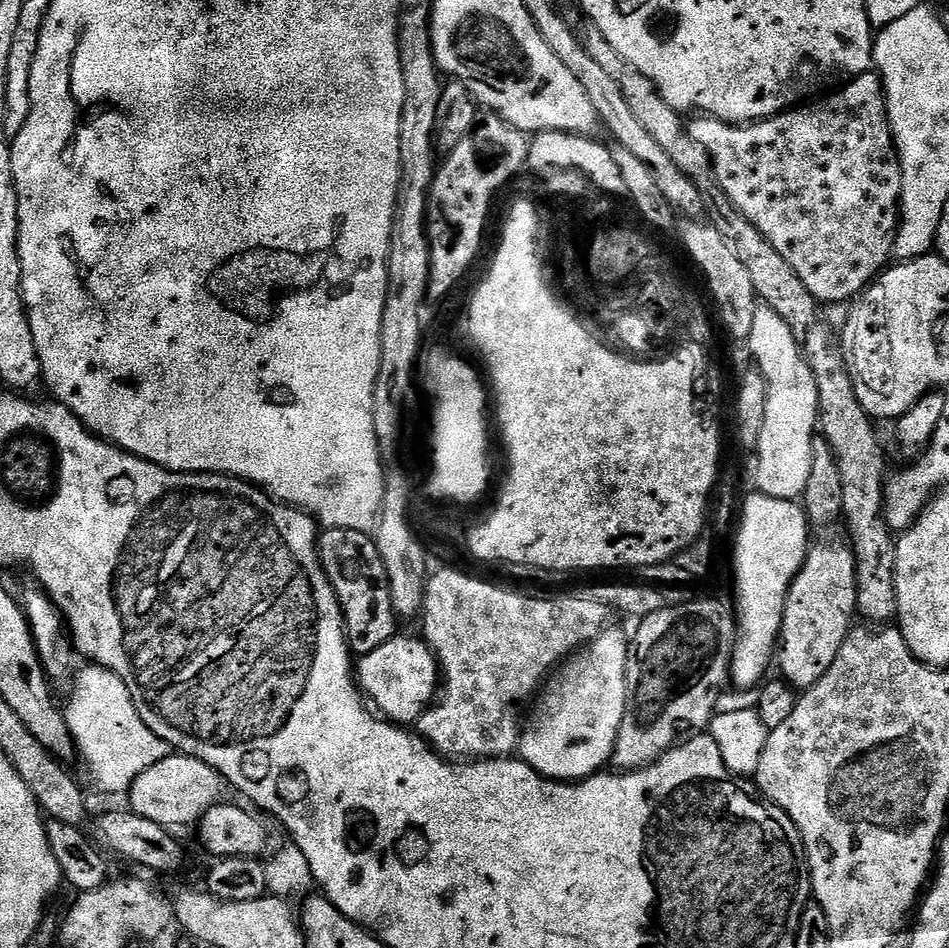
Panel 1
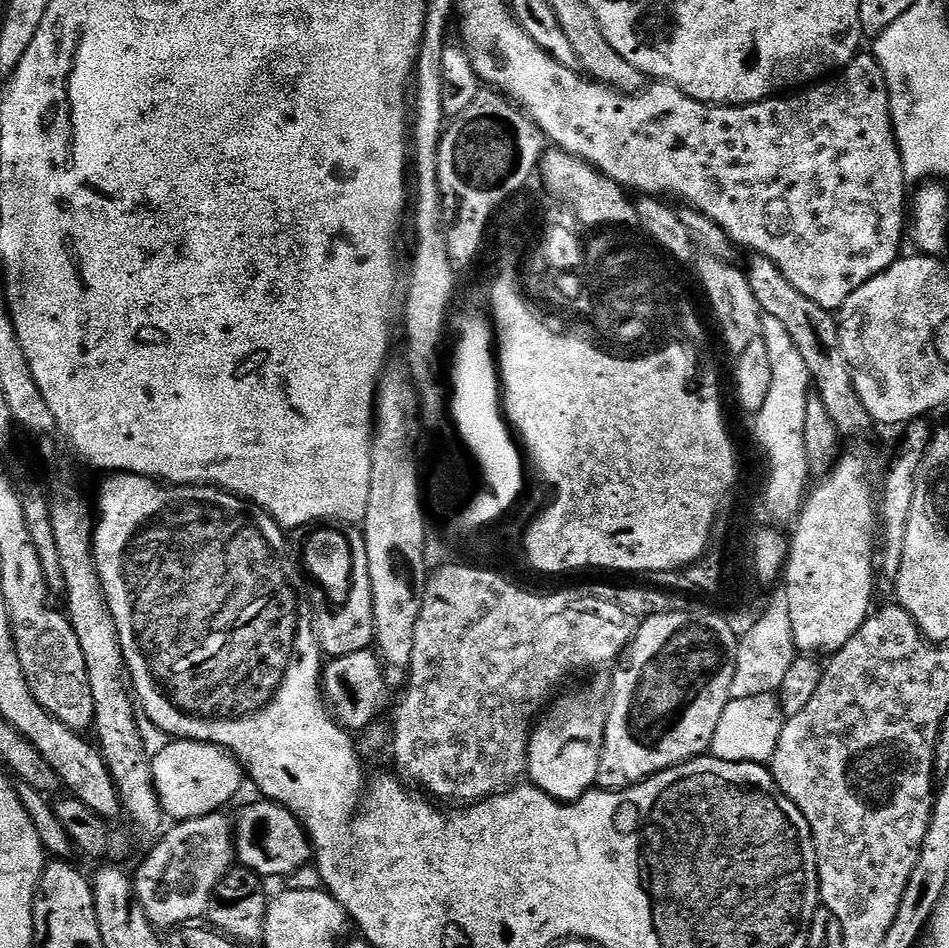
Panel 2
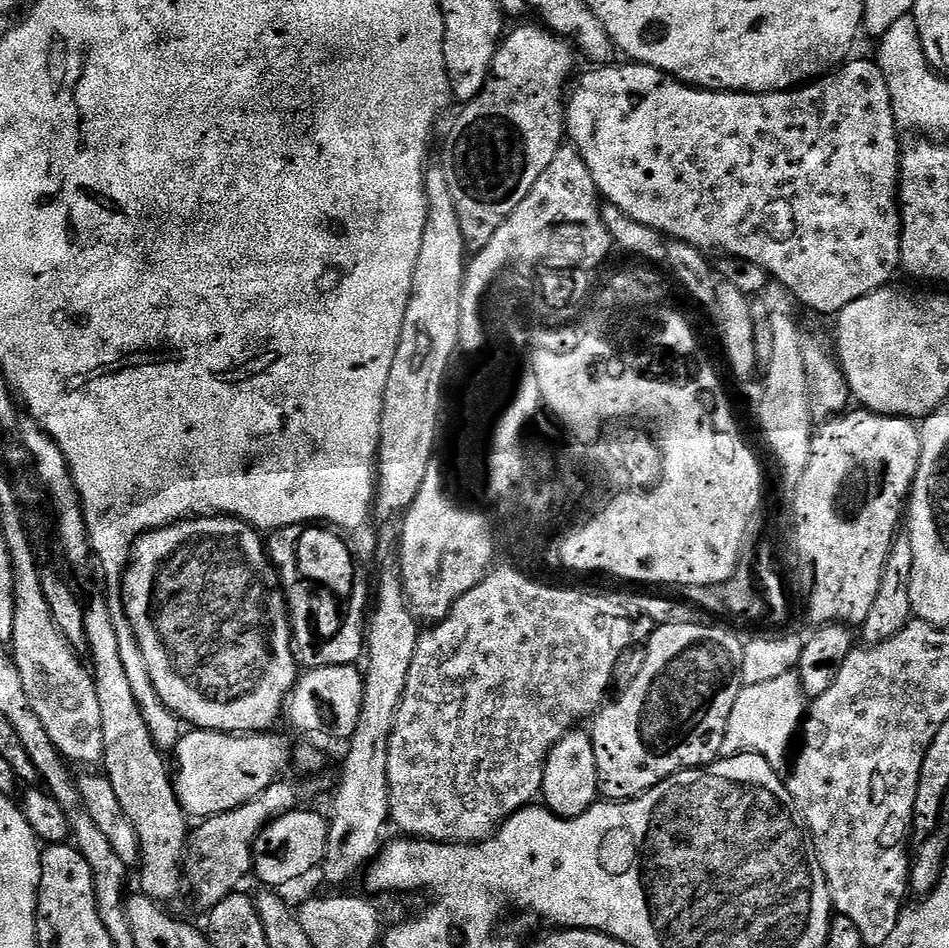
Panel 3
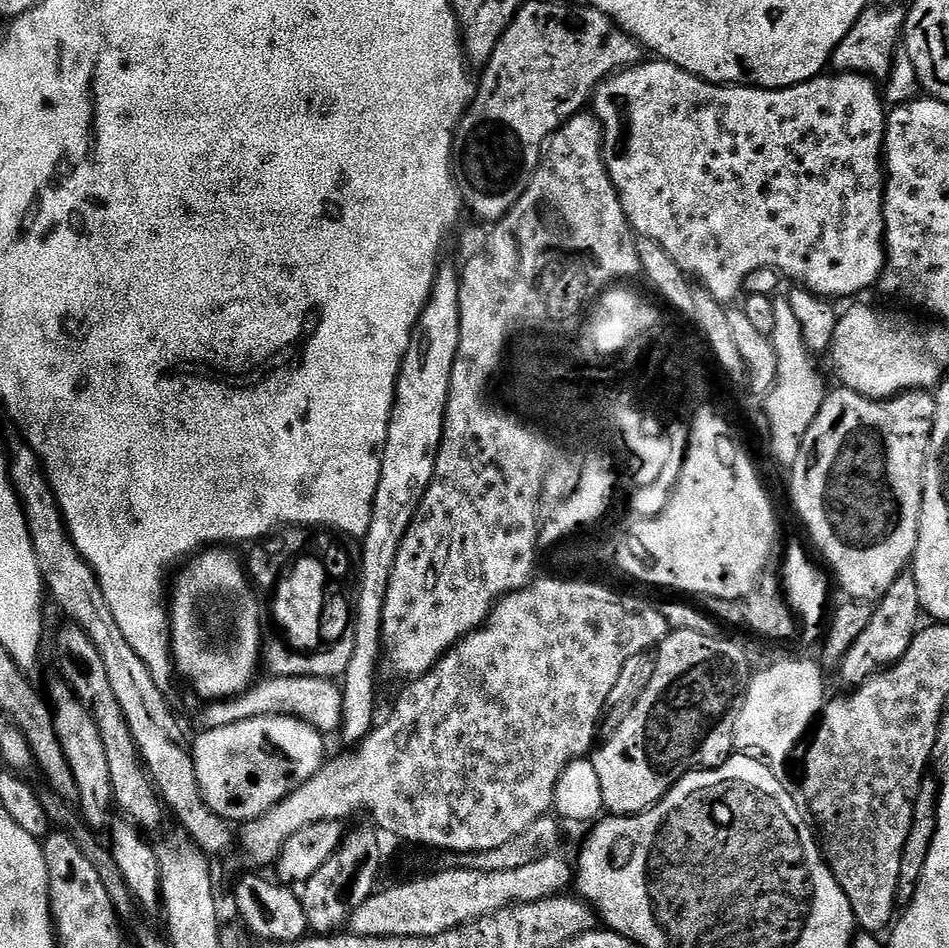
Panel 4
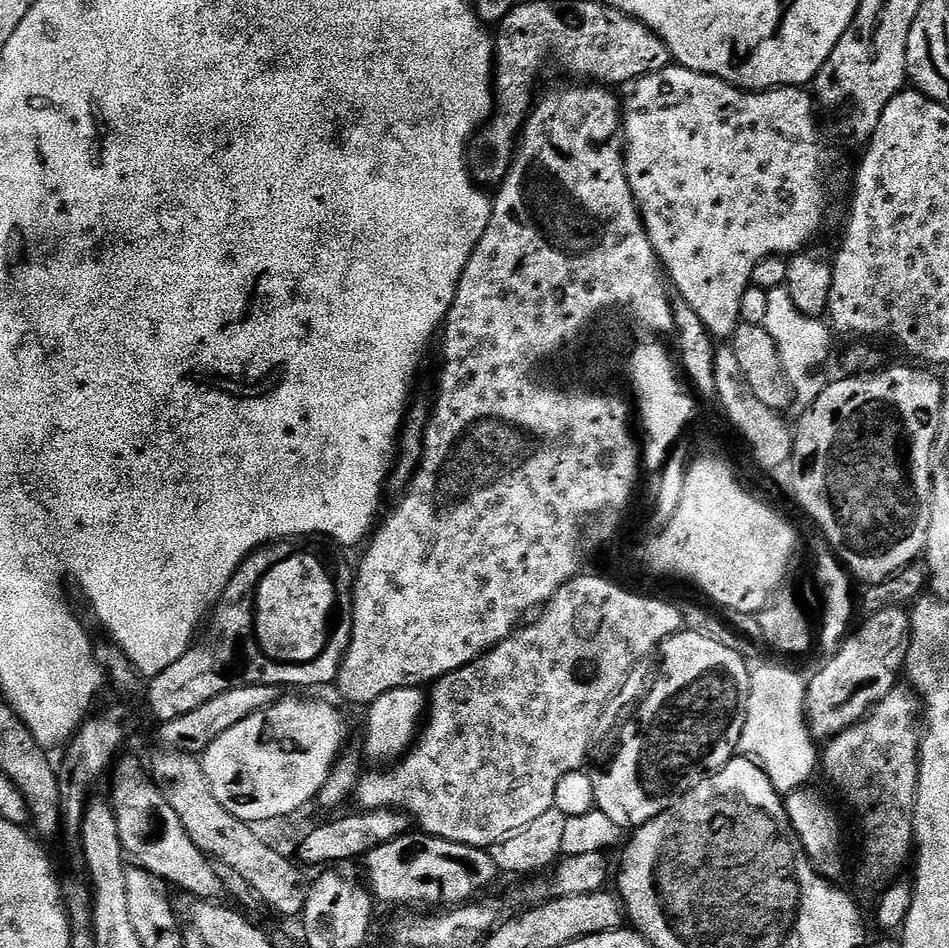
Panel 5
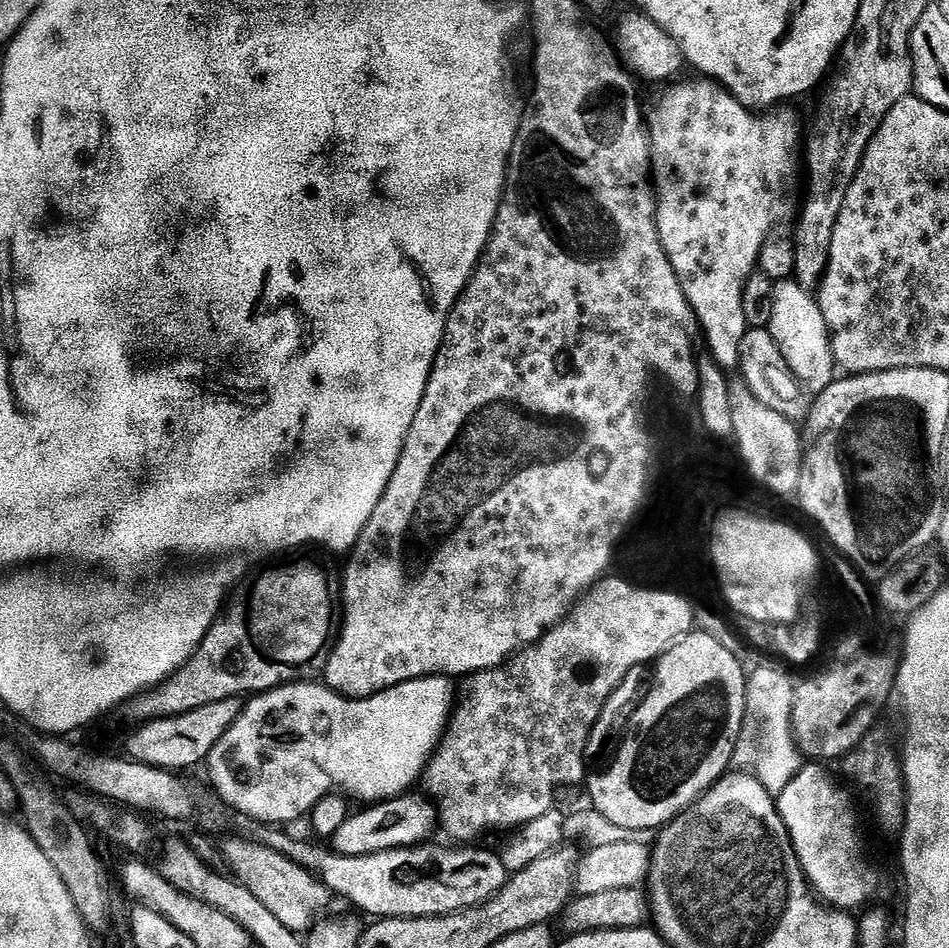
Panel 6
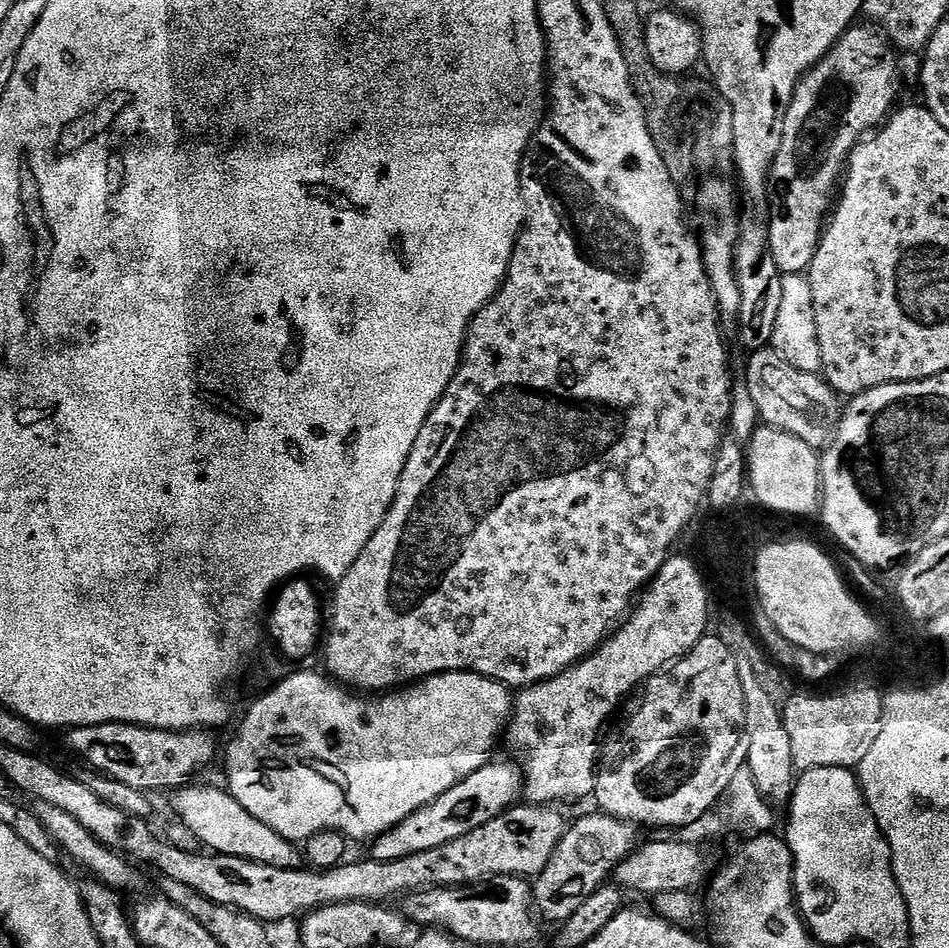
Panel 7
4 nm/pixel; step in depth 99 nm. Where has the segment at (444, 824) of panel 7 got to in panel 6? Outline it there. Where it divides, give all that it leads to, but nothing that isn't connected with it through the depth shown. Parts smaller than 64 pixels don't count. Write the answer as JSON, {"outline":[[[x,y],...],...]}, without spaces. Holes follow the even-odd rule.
{"outline":[[[427,795],[395,796],[392,800],[381,800],[365,807],[365,812],[353,811],[342,822],[338,834],[332,836],[331,847],[340,856],[365,856],[382,854],[395,848],[415,848],[418,844],[431,841],[432,831],[438,828],[438,808]]]}

